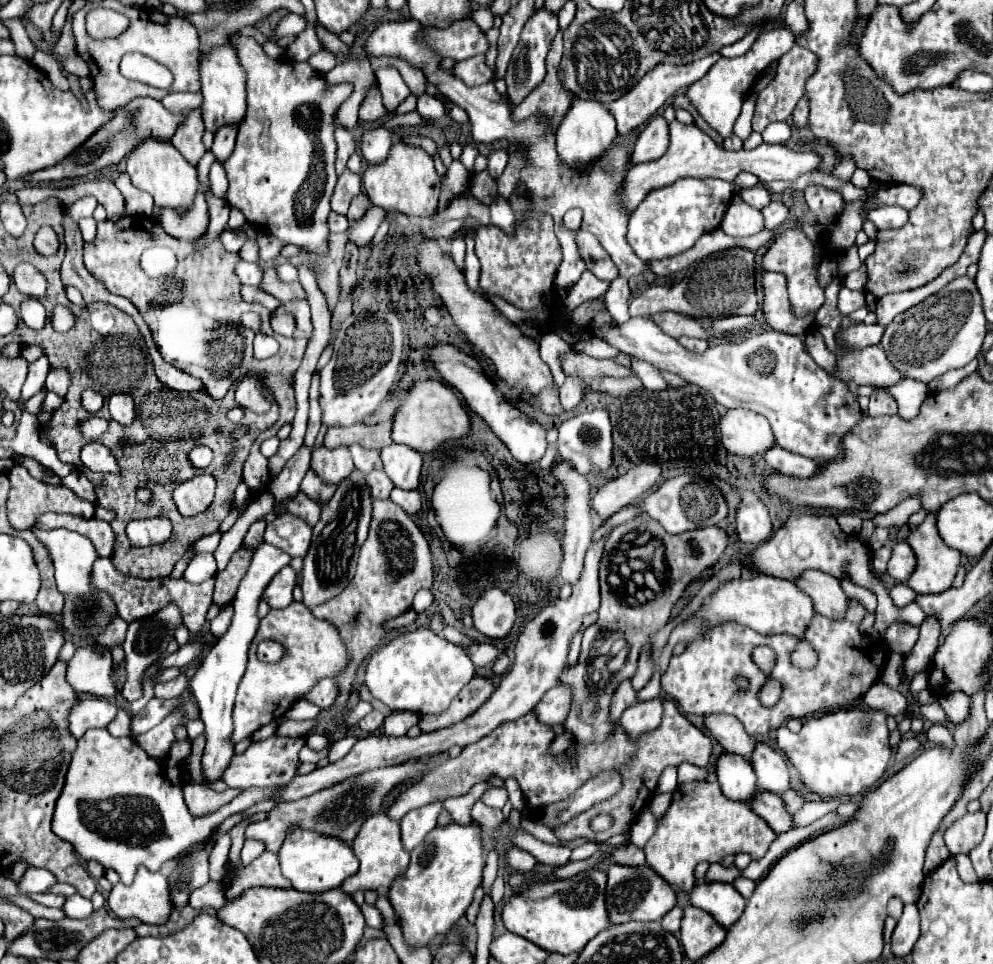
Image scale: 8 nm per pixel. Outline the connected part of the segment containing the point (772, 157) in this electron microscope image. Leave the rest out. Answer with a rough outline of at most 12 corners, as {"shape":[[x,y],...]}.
{"shape":[[694,122],[670,124],[668,152],[634,164],[620,204],[678,178],[752,172],[796,180],[818,168],[814,152],[762,142],[730,152]]}

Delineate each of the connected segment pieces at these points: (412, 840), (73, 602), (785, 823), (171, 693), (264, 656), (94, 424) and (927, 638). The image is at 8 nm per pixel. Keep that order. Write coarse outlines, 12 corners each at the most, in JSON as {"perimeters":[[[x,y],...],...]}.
{"perimeters":[[[442,804],[412,810],[400,820],[402,842],[412,850],[436,826]],[[72,530],[38,532],[64,594],[66,636],[96,642],[118,616],[90,580],[94,544]],[[762,792],[750,808],[776,834],[794,828],[782,796]],[[184,674],[178,678],[158,682],[154,696],[160,700],[176,698],[186,690]],[[276,642],[258,646],[258,658],[276,662],[282,658],[282,646]],[[93,416],[80,424],[83,436],[96,440],[108,429],[108,421]],[[928,616],[906,658],[906,674],[926,670],[938,648],[938,620]]]}

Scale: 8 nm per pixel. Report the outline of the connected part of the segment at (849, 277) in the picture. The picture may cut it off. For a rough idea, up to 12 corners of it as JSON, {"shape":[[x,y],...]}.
{"shape":[[866,266],[848,272],[842,282],[850,290],[862,290],[866,284]]}

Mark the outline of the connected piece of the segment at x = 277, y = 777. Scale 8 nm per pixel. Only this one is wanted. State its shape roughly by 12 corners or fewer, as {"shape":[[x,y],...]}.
{"shape":[[270,736],[236,754],[230,788],[284,786],[304,736]]}

